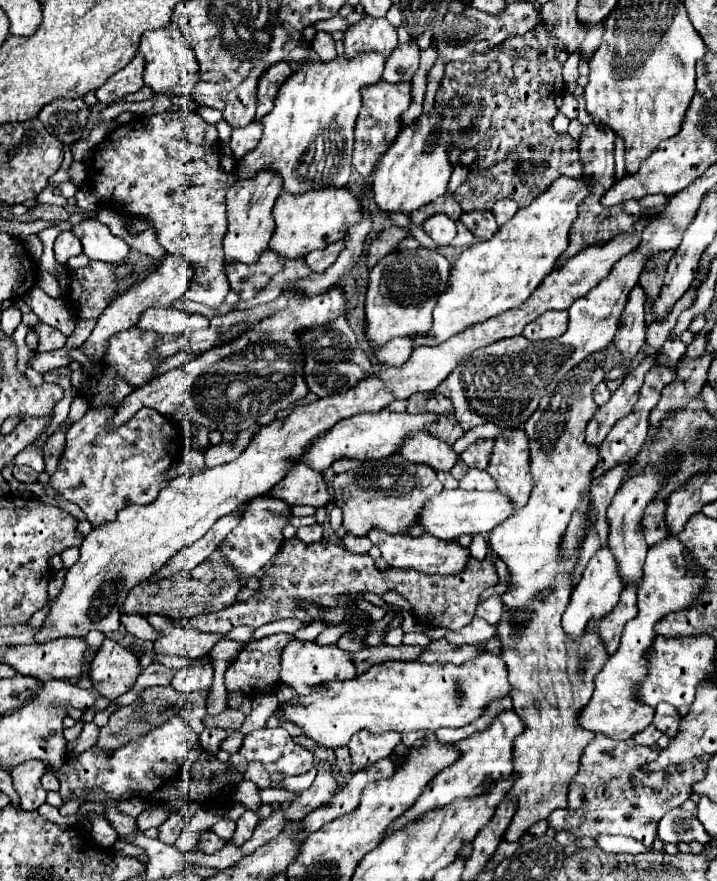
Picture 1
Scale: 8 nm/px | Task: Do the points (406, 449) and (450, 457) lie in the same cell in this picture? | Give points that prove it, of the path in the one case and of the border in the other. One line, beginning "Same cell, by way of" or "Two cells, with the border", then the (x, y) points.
Same cell, by way of (428, 450)

